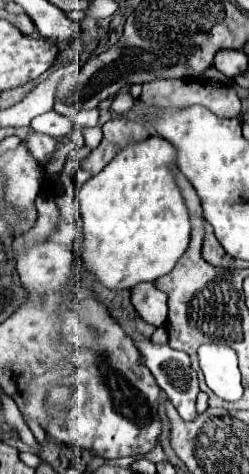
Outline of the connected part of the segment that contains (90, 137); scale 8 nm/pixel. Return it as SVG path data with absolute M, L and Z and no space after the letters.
M99 126L85 128L85 130L83 130L83 136L85 136L85 142L87 142L89 148L97 148L99 142L101 142L101 128L99 128Z

